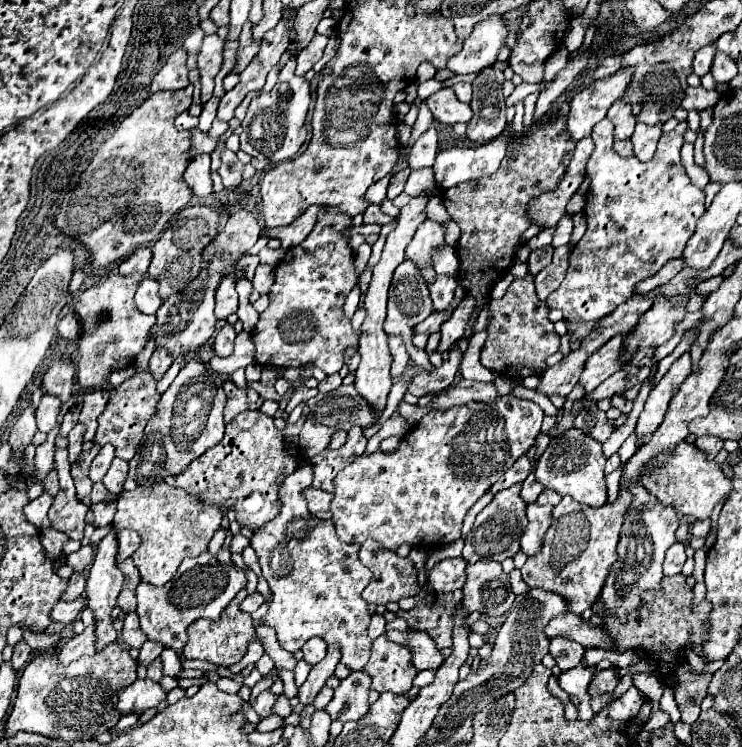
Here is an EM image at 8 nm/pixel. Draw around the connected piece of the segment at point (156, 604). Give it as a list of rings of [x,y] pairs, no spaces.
[[[204,552],[196,558],[184,558],[174,580],[166,586],[152,586],[152,584],[140,584],[136,590],[138,598],[138,616],[140,626],[146,632],[148,640],[156,640],[162,646],[168,646],[176,650],[181,656],[184,642],[186,642],[186,628],[200,620],[220,618],[220,612],[228,602],[246,586],[246,574],[242,568],[236,568],[234,564],[220,564],[216,556],[210,552]]]

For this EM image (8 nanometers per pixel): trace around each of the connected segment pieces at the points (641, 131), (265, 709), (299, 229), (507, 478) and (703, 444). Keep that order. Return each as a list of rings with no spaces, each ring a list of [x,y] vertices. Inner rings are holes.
[[[636,124],[636,130],[632,134],[632,144],[634,144],[634,156],[640,162],[648,162],[654,152],[656,144],[662,136],[662,126],[648,126],[648,124]]]
[[[264,690],[264,692],[260,692],[256,696],[256,700],[252,702],[252,708],[256,710],[256,714],[260,714],[262,718],[266,718],[266,716],[272,714],[272,706],[274,706],[276,698],[278,698],[276,694],[272,694],[270,690]]]
[[[310,206],[294,224],[286,226],[286,228],[274,228],[274,230],[264,230],[262,236],[266,238],[278,238],[282,242],[282,248],[288,250],[296,244],[300,244],[306,234],[310,234],[310,230],[314,228],[316,224],[316,214],[318,214],[320,206]]]
[[[524,454],[524,456],[520,456],[516,462],[514,462],[514,466],[490,488],[494,494],[496,492],[500,492],[500,490],[504,490],[504,488],[508,488],[508,486],[512,486],[512,484],[516,484],[516,482],[524,482],[524,478],[530,474],[530,460],[528,460],[528,456]]]
[[[700,436],[700,438],[696,440],[696,446],[698,446],[702,452],[708,454],[708,460],[714,460],[714,456],[722,450],[724,440],[720,440],[720,438],[716,438],[716,436]]]

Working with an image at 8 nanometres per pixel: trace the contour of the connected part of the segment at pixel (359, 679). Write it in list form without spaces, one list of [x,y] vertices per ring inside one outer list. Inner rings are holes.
[[[352,672],[334,690],[334,698],[324,710],[332,716],[332,720],[358,722],[368,712],[368,692],[370,676],[366,672]]]

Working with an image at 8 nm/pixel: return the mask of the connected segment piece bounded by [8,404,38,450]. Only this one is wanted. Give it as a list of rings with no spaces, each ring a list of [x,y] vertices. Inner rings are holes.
[[[30,404],[24,412],[22,412],[22,416],[18,418],[18,422],[14,424],[14,428],[12,428],[12,432],[10,432],[10,438],[8,438],[8,442],[10,442],[10,446],[12,446],[12,450],[24,450],[30,442],[32,442],[32,436],[36,434],[36,422],[34,422],[34,406]]]

